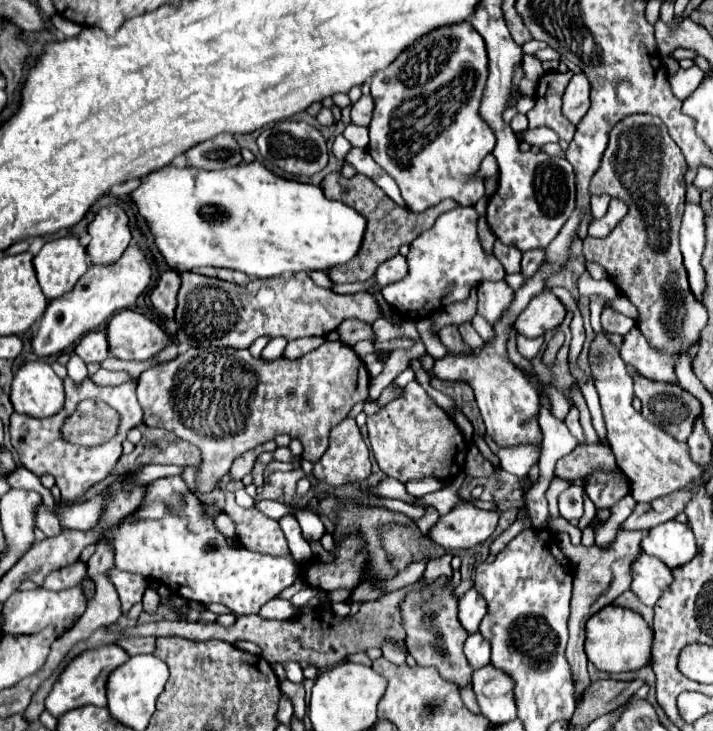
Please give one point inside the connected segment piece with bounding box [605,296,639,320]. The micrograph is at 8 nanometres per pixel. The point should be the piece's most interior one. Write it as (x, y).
(620, 304)

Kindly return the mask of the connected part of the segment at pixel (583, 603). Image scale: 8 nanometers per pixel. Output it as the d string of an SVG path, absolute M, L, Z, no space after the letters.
M621 526L617 528L615 540L607 548L593 546L573 546L569 534L557 534L557 544L561 552L577 564L575 582L573 582L573 600L571 600L571 618L569 618L569 644L567 644L567 662L571 664L571 672L575 676L575 700L583 694L587 684L591 684L587 674L587 656L583 650L585 640L585 622L589 616L599 612L601 608L609 606L619 594L631 588L631 564L641 554L641 542L649 530L643 532L625 532Z

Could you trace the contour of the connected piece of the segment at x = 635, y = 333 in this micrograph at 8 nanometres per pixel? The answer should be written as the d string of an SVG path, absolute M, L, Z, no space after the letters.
M633 328L629 334L625 334L621 358L623 358L623 362L629 360L631 362L629 366L633 366L633 368L639 366L635 370L645 378L662 382L675 382L673 356L653 350L649 346L649 342L645 340L645 336L639 332L639 328Z

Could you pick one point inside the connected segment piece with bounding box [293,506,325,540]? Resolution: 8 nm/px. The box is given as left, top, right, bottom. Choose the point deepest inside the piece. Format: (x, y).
(311, 524)

